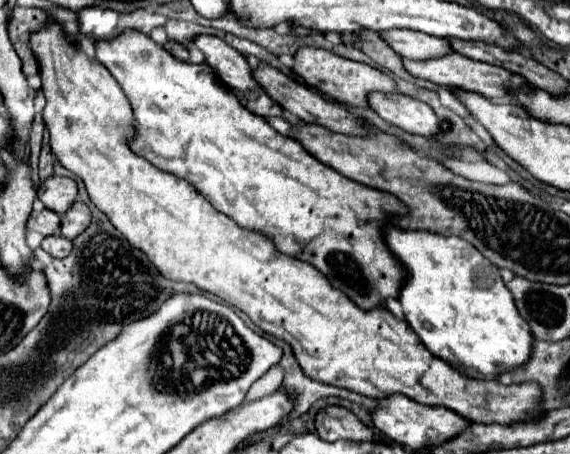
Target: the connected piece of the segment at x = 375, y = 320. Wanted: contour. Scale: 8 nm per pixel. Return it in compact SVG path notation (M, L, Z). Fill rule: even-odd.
M50 24L30 38L30 46L40 62L42 92L46 96L44 122L50 132L50 148L58 162L76 174L96 208L100 208L110 222L124 234L124 238L142 250L160 270L164 278L196 282L198 288L218 296L230 306L240 308L250 316L250 320L264 332L286 340L302 370L324 384L338 388L348 388L364 396L384 400L392 394L404 394L420 404L446 406L456 414L482 424L512 424L518 420L530 420L540 408L540 388L538 384L500 384L498 380L472 380L464 378L456 368L438 360L426 350L422 340L414 336L414 330L406 322L396 320L386 308L374 308L374 312L362 312L352 304L348 296L332 288L328 278L322 276L314 266L286 256L276 250L270 236L256 230L240 228L228 216L216 212L188 182L158 170L142 156L134 154L126 140L132 138L136 130L136 120L128 98L114 76L102 66L92 62L80 48L70 44L58 28Z

